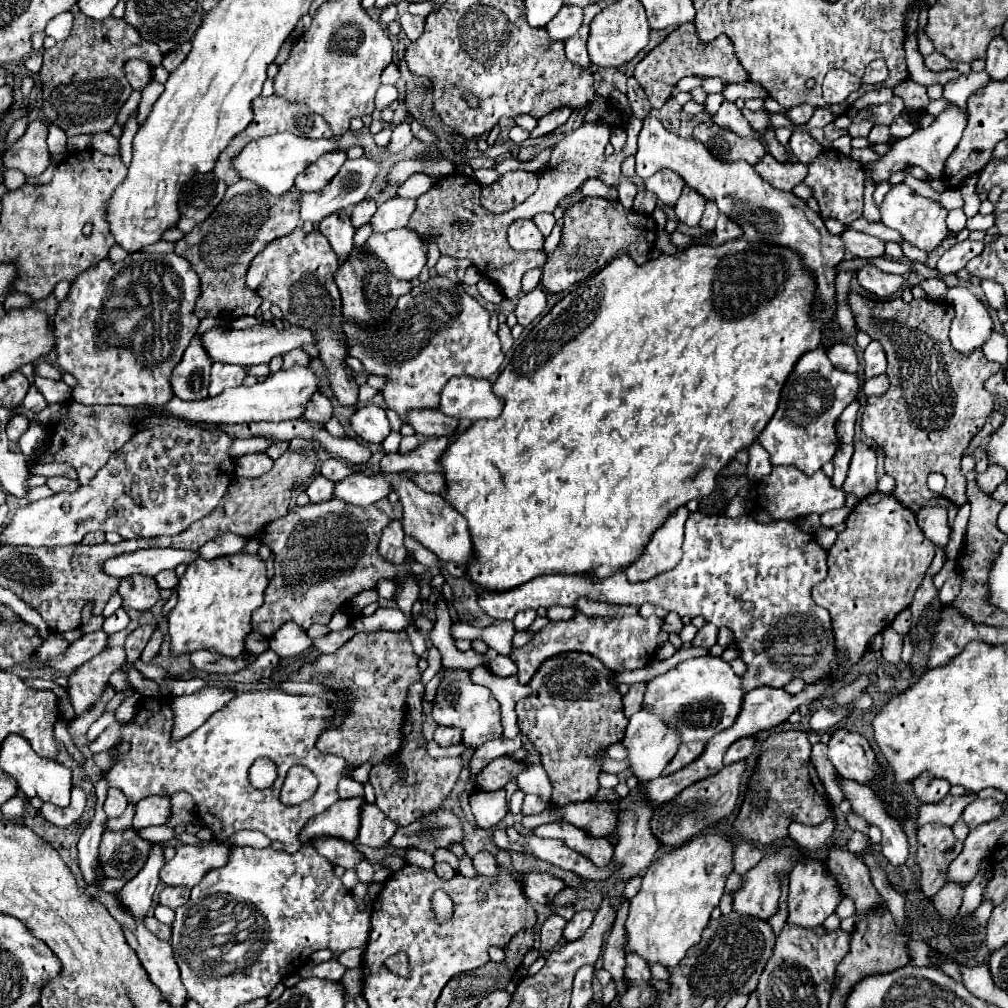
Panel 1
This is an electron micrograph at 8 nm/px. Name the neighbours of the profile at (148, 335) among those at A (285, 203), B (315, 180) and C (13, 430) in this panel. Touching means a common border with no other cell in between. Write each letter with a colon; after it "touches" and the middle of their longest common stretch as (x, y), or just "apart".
A: touches (197, 277)
B: apart
C: apart

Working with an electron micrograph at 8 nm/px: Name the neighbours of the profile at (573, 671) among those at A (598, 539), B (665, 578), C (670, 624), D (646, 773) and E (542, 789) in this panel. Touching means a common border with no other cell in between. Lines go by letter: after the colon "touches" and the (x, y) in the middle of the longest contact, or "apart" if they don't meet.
A: apart
B: apart
C: apart
D: touches (624, 731)
E: touches (549, 781)

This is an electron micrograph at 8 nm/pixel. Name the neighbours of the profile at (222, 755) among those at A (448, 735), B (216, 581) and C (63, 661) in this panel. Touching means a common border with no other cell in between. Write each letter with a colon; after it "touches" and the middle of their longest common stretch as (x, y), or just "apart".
A: apart
B: apart
C: apart

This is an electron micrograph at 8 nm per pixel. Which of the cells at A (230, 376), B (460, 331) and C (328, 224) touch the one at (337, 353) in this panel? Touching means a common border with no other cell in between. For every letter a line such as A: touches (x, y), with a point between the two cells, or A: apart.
A: apart
B: touches (346, 338)
C: touches (329, 245)

